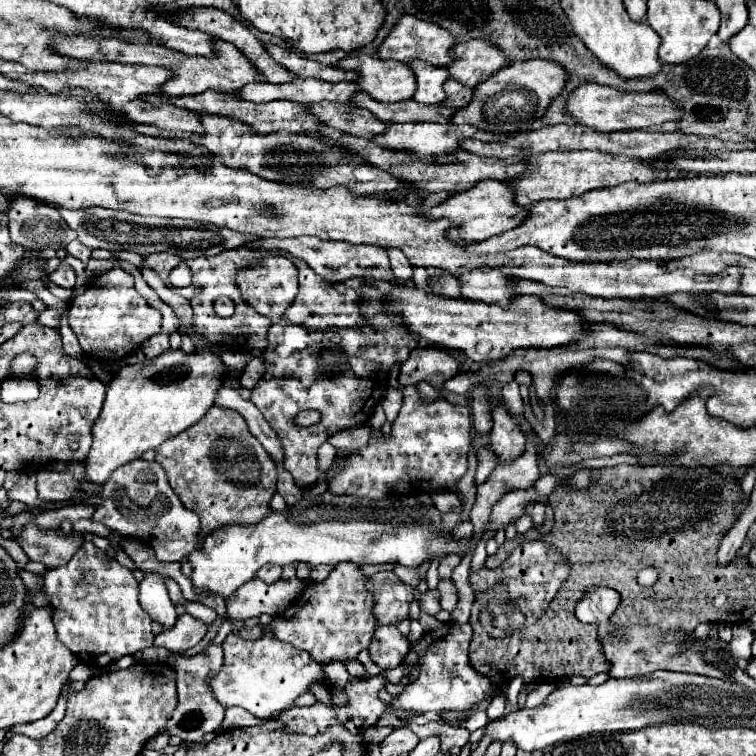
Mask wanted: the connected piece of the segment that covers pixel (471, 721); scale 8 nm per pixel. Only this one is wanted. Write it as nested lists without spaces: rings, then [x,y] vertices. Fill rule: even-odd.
[[[476,711],[476,713],[470,713],[470,715],[464,719],[462,727],[464,727],[464,729],[468,729],[468,731],[472,733],[472,731],[476,731],[476,729],[484,727],[486,723],[488,723],[488,717],[486,717],[486,713],[484,713],[484,711]]]

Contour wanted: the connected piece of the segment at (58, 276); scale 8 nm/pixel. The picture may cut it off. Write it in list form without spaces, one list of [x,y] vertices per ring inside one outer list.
[[[60,265],[52,275],[50,275],[50,281],[60,285],[60,287],[66,287],[66,289],[72,289],[74,283],[76,283],[76,273],[74,269],[70,269],[68,265]]]

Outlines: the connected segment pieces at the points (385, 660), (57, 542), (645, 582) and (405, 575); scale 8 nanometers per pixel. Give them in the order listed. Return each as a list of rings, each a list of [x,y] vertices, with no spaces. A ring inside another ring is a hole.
[[[378,625],[368,651],[378,667],[388,669],[404,665],[410,645],[408,639],[396,629],[396,625]]]
[[[26,523],[14,539],[32,561],[40,561],[48,567],[66,565],[84,543],[82,533],[62,533],[60,529],[42,531],[34,523]]]
[[[644,567],[638,571],[638,585],[642,585],[642,587],[654,585],[656,579],[658,579],[658,569],[654,569],[654,567]]]
[[[394,565],[394,573],[400,577],[402,583],[408,583],[408,585],[418,583],[418,569],[406,569],[402,565]]]

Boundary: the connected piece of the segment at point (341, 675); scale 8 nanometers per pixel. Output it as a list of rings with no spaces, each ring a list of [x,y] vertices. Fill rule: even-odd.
[[[328,661],[328,663],[322,665],[322,669],[326,671],[324,675],[326,675],[328,683],[332,683],[336,691],[344,691],[344,685],[350,679],[350,675],[346,671],[346,665],[342,661]]]

